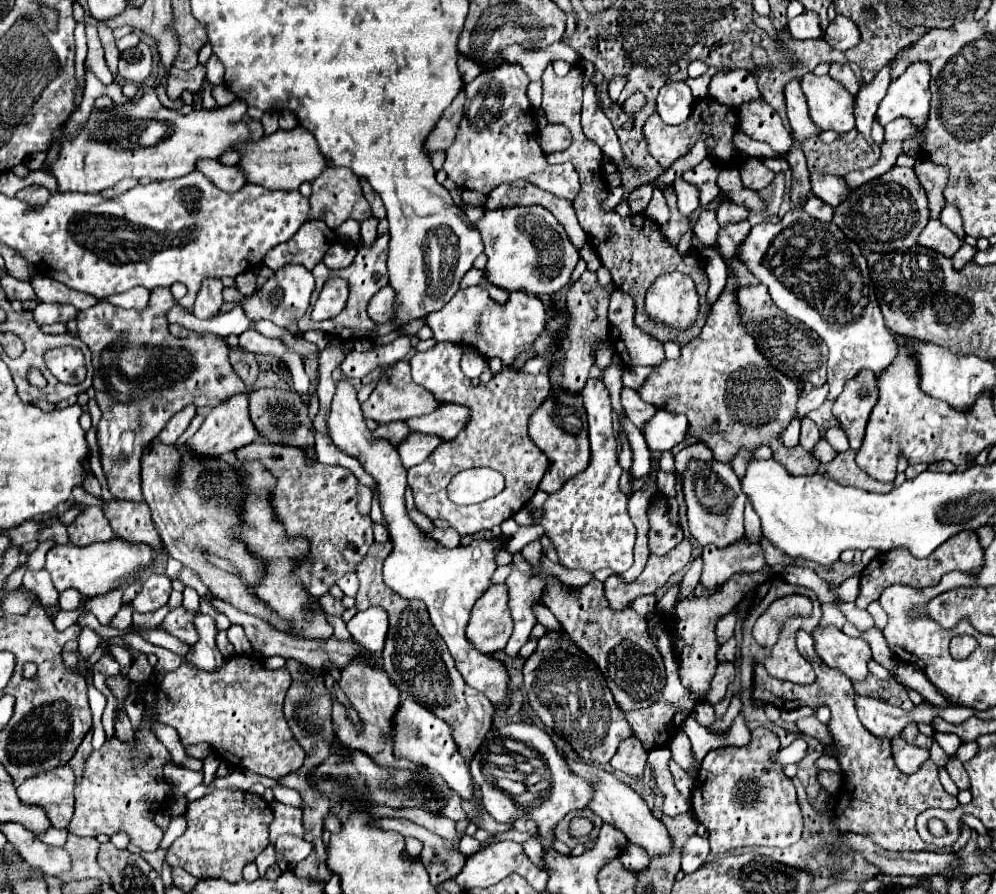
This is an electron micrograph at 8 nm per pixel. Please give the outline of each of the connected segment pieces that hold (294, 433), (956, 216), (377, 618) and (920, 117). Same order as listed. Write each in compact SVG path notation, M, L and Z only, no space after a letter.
M260 388L250 394L250 418L258 426L258 432L268 442L292 444L296 448L304 448L314 444L314 426L308 420L308 406L300 400L294 390L282 388Z
M946 204L942 214L940 214L940 222L950 228L958 238L964 238L964 228L962 228L962 220L960 220L960 212L956 212L956 208L952 208L952 204Z
M368 608L364 612L358 612L350 622L348 630L352 638L362 644L370 652L382 652L386 634L388 634L388 614L384 608Z
M916 62L910 64L908 70L890 84L888 94L878 106L876 120L880 122L880 126L886 126L894 118L908 116L920 132L924 120L928 120L928 108L930 108L928 64Z

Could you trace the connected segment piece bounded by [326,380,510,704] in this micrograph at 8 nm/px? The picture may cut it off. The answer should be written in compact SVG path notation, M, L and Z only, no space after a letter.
M338 380L336 392L326 416L326 428L334 446L350 456L356 456L364 470L378 482L380 508L388 522L390 540L394 542L392 556L384 562L384 582L404 598L420 598L428 606L432 624L448 644L456 668L460 670L466 684L476 690L482 690L490 702L508 702L508 672L502 662L492 656L484 656L468 644L464 628L468 624L470 610L474 602L490 586L490 576L496 570L494 556L502 548L498 538L494 542L474 540L470 546L444 548L442 544L424 536L424 532L408 518L404 508L404 490L406 490L406 468L400 462L400 456L392 444L386 440L376 440L366 428L364 416L360 416L360 402L356 398L356 388L350 380Z

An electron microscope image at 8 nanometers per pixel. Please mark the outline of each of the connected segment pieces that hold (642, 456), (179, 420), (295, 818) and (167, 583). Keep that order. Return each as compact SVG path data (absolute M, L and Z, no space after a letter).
M626 418L622 422L624 426L624 432L630 440L630 446L632 446L632 452L634 452L634 464L632 464L632 474L636 478L644 478L648 472L650 472L650 448L642 436L642 432Z
M194 406L184 408L184 410L178 412L176 416L172 416L172 420L166 424L166 428L164 428L156 438L162 440L164 444L174 444L174 442L180 438L180 434L188 428L188 424L190 424L190 420L194 418L194 414L196 414L196 408L194 408Z
M272 802L270 810L274 814L274 820L270 824L270 842L274 844L280 834L294 834L304 836L302 830L302 814L296 806L286 806L280 802Z
M152 574L148 580L142 582L142 590L132 600L132 608L140 614L154 612L166 606L170 594L172 594L172 580L160 574Z

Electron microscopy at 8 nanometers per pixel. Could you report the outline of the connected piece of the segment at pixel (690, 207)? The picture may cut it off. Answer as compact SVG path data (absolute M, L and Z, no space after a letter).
M676 178L674 180L674 190L678 194L678 210L684 214L684 216L690 216L698 206L700 206L700 190L692 188L694 184L690 182L684 182L682 178Z

